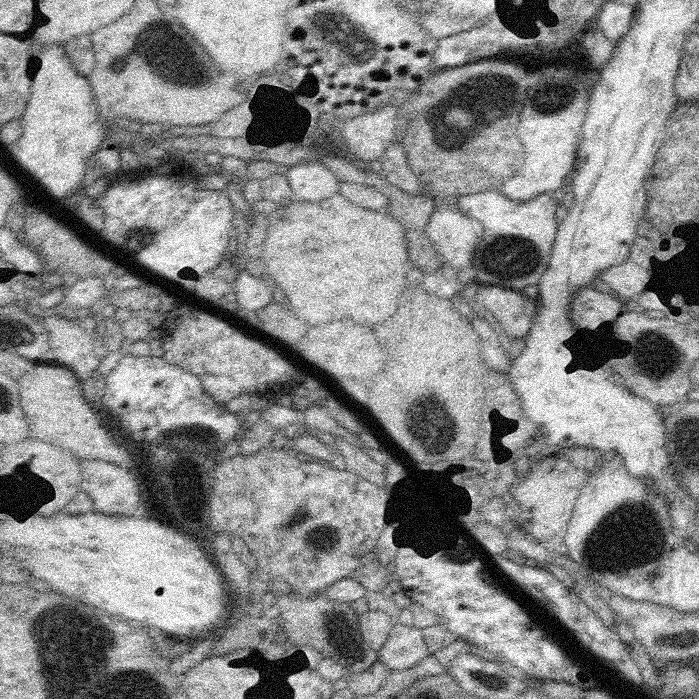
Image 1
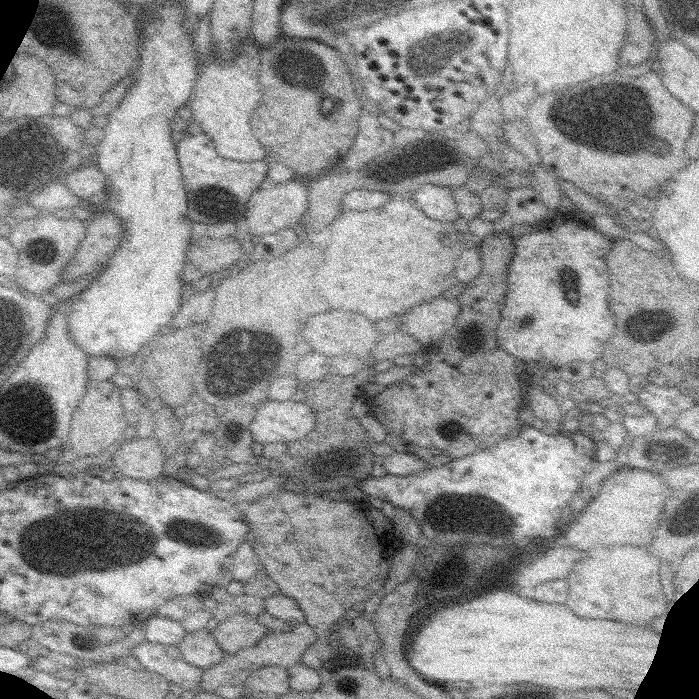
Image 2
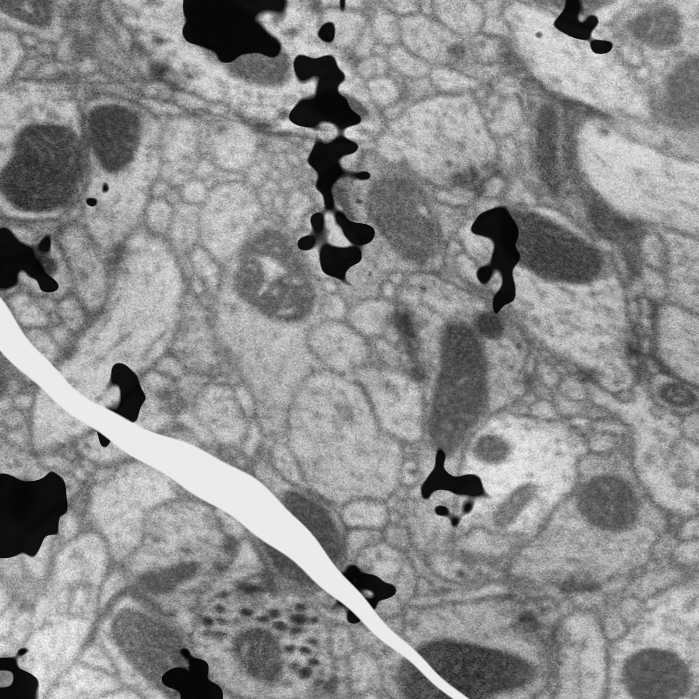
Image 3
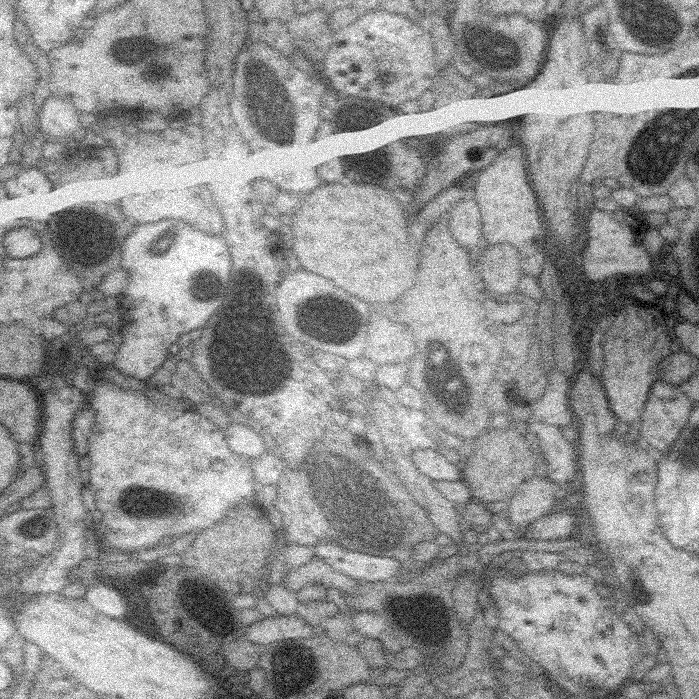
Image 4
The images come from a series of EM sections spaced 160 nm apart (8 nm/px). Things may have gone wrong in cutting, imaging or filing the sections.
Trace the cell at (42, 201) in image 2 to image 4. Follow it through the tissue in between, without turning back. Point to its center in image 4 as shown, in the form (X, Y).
(696, 340)

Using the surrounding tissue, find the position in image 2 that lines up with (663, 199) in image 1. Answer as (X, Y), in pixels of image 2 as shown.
(95, 96)

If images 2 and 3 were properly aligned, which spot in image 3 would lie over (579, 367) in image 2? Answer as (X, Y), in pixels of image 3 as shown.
(572, 434)

